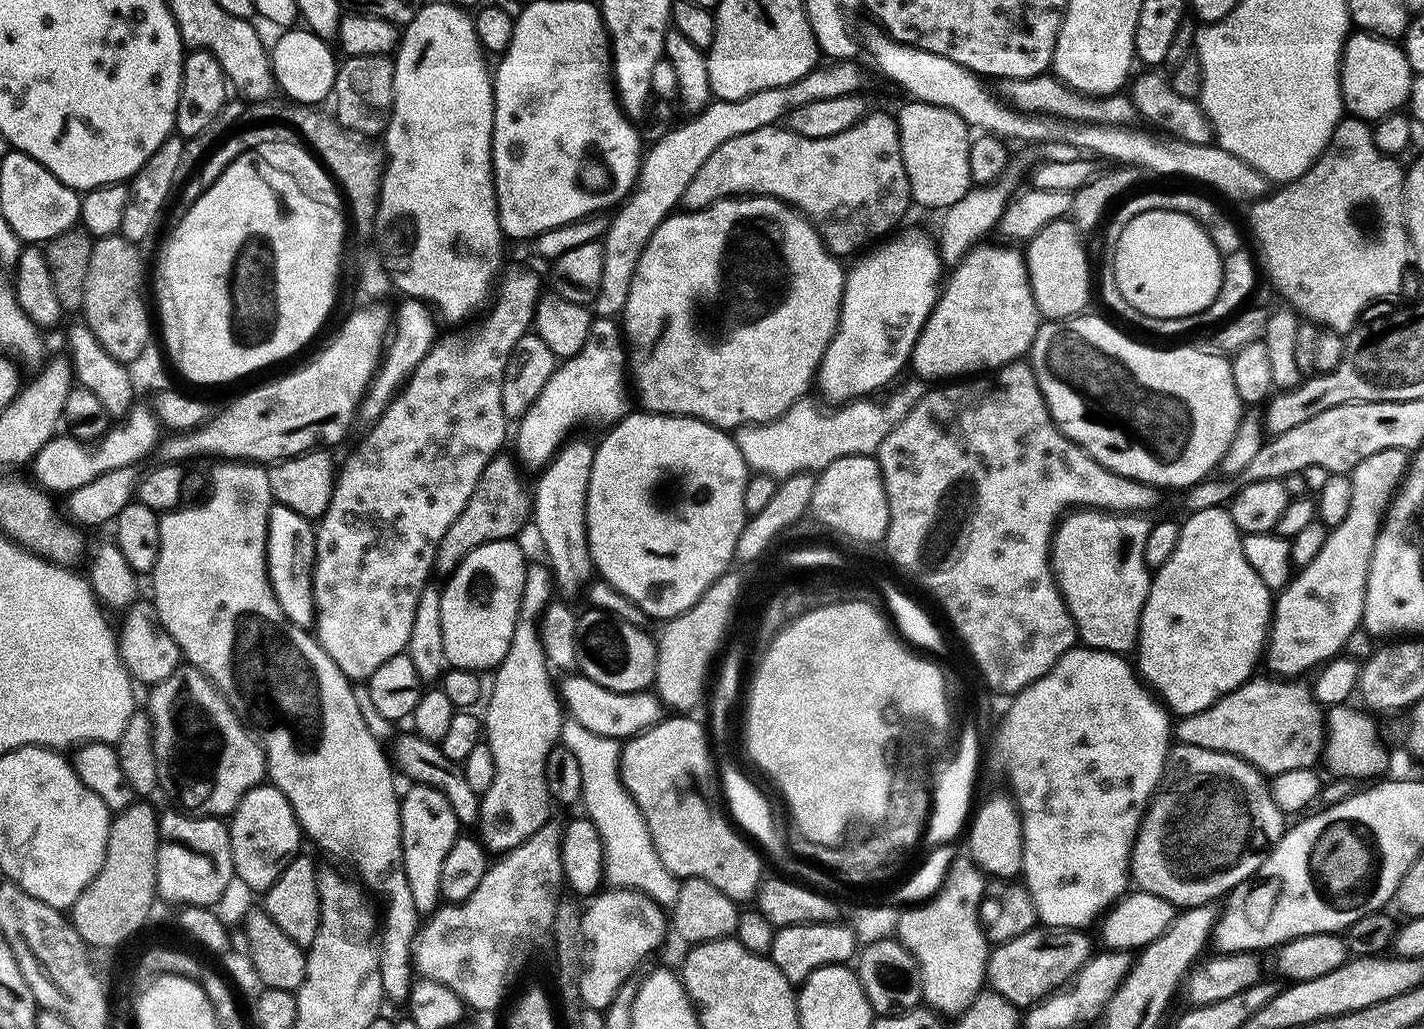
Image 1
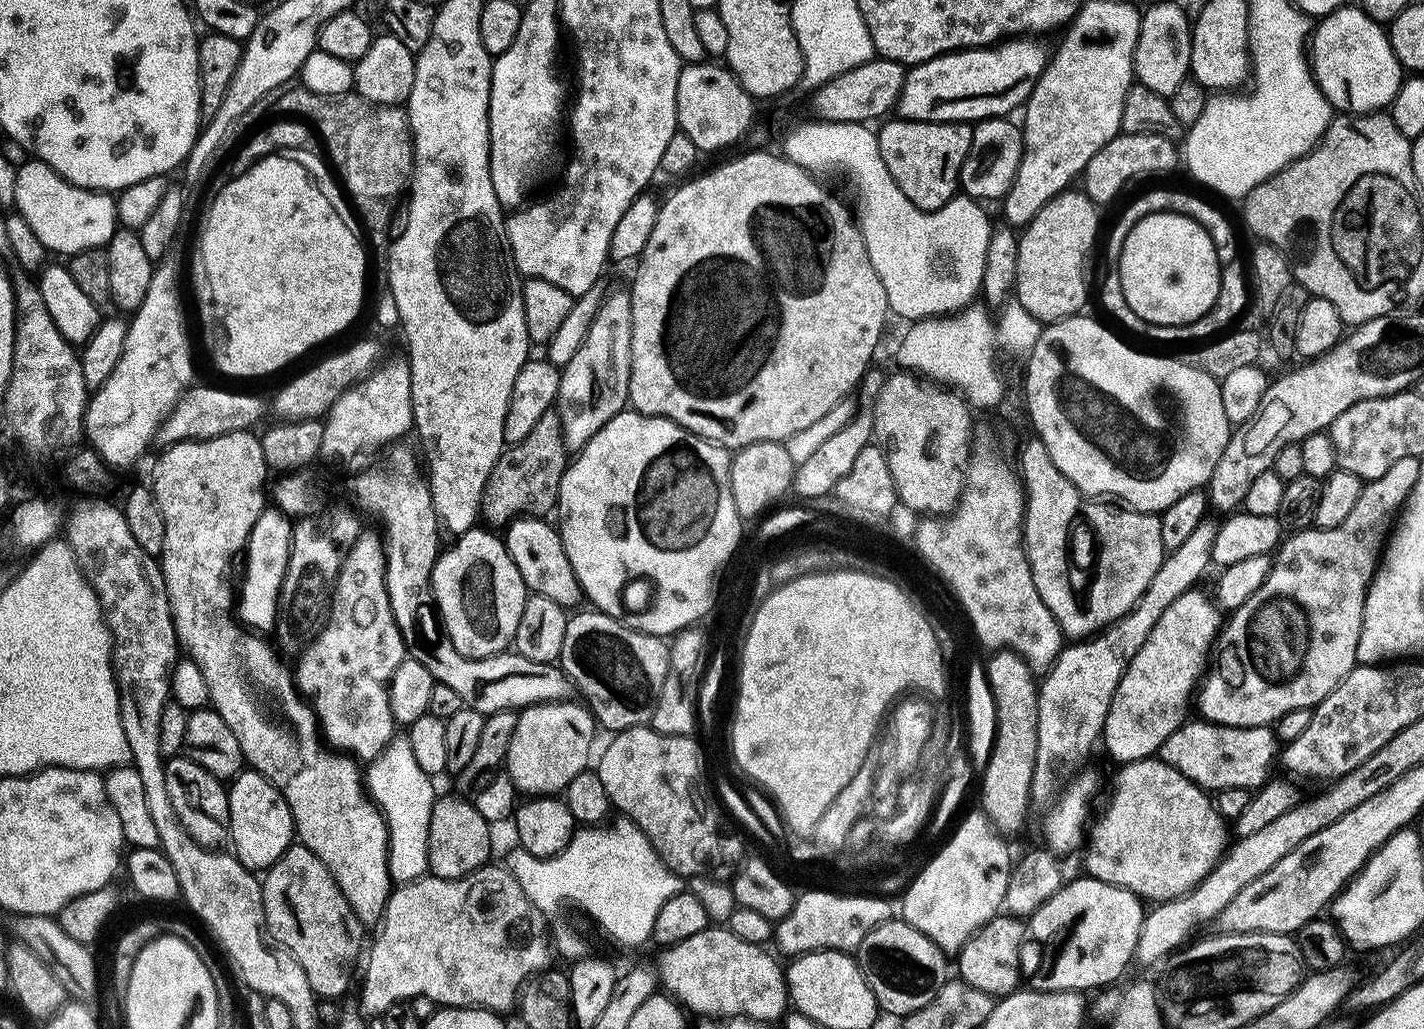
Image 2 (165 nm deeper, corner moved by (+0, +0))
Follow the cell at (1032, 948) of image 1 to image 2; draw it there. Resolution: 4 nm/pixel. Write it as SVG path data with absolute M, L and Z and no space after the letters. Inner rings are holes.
M1007 914L994 917L981 932L974 934L960 951L959 979L974 986L974 990L982 990L982 994L993 998L1012 995L1021 987L1020 947L1024 944L1024 938L1026 944L1026 924L1023 919L1013 918Z

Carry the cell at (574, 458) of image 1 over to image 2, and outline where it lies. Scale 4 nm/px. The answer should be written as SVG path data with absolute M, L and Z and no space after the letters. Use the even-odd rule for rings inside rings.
M605 297L602 310L572 362L561 371L556 411L562 418L569 453L579 454L597 434L630 404L632 377L633 306L631 297Z

